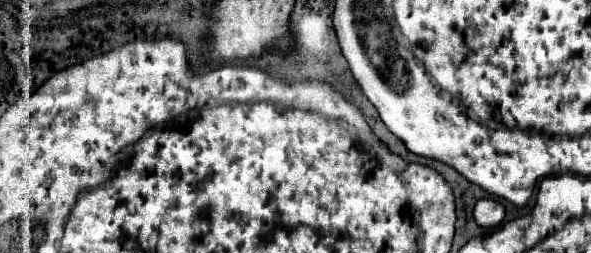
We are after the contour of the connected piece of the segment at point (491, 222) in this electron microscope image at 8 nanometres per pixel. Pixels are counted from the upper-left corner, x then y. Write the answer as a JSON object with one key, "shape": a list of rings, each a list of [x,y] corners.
{"shape":[[[481,199],[475,205],[475,221],[481,227],[497,227],[505,217],[505,207],[493,199]]]}

